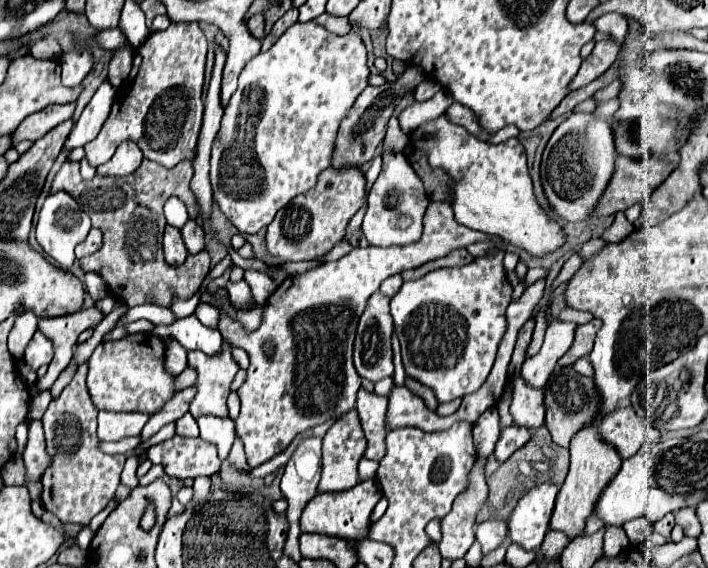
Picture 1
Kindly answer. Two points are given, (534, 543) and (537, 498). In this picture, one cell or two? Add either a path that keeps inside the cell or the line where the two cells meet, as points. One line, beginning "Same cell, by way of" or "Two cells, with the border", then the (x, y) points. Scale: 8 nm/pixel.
Same cell, by way of (536, 540), (534, 531), (528, 512)

